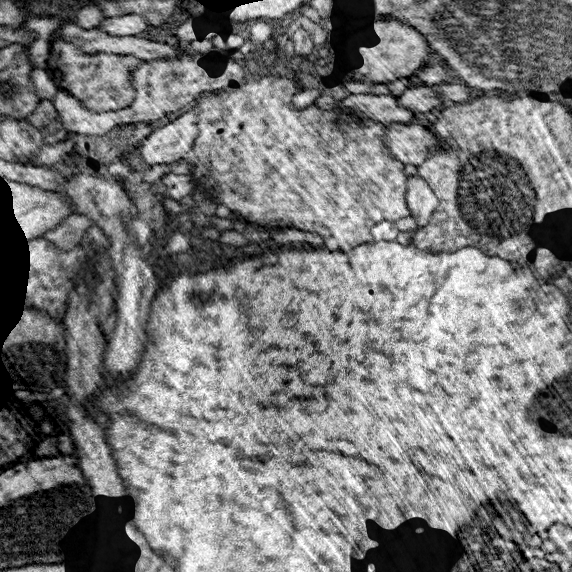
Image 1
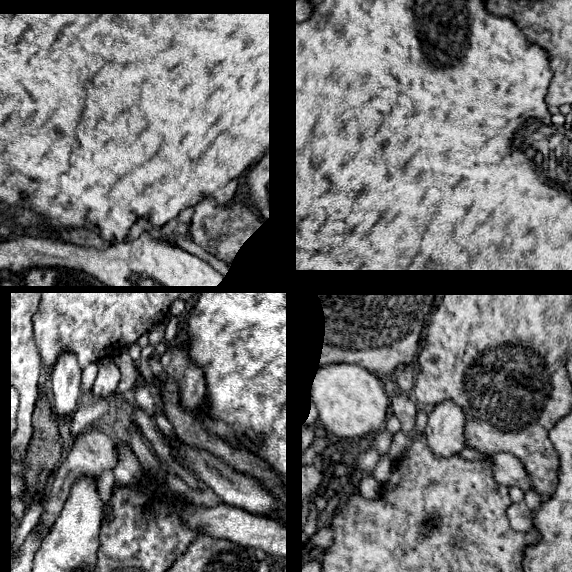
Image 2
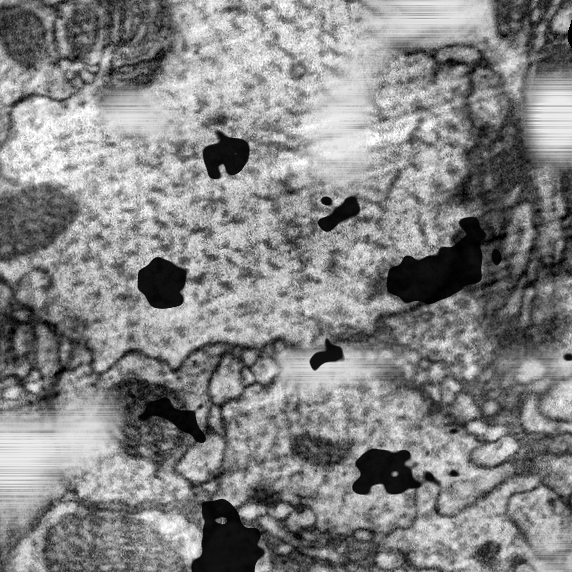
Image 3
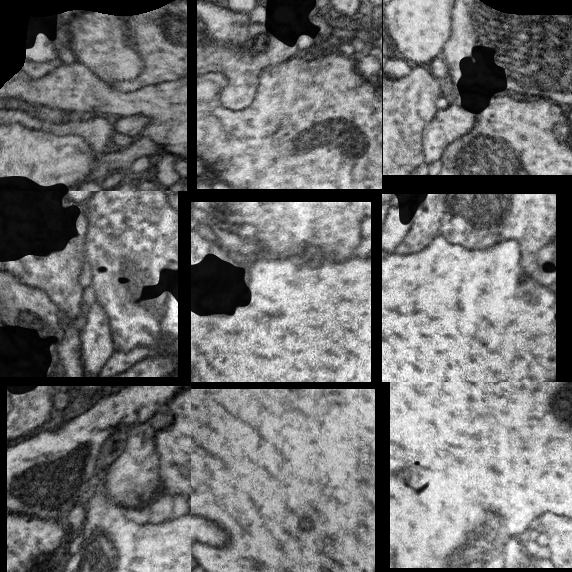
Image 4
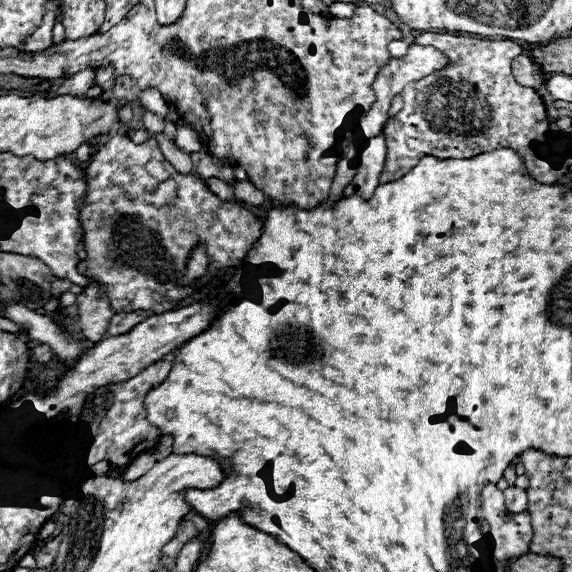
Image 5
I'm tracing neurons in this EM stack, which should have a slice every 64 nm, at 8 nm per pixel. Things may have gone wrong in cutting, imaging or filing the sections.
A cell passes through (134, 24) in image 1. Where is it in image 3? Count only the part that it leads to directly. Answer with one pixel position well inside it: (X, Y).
(522, 570)

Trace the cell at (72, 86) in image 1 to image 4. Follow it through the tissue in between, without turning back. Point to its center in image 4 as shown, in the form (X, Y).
(98, 39)

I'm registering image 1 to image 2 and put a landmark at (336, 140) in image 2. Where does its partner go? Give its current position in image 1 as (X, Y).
(446, 333)

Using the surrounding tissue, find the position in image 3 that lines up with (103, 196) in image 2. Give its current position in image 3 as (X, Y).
(443, 103)

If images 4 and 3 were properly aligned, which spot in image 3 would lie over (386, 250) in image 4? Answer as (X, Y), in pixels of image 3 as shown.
(233, 341)

